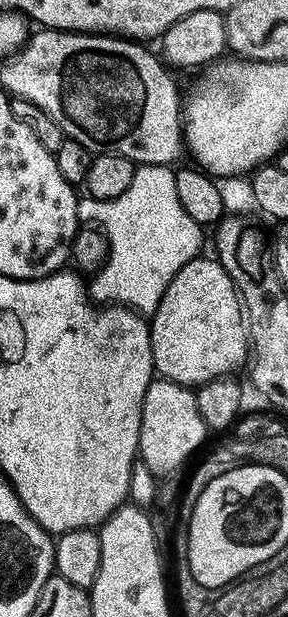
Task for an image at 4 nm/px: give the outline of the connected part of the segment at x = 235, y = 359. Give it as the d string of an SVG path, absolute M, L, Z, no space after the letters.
M197 257L190 260L178 273L174 281L166 285L158 309L150 316L152 333L152 365L157 376L169 379L182 386L195 389L211 379L223 379L236 373L250 359L250 336L246 330L246 315L242 310L240 294L236 292L230 273L215 257Z

